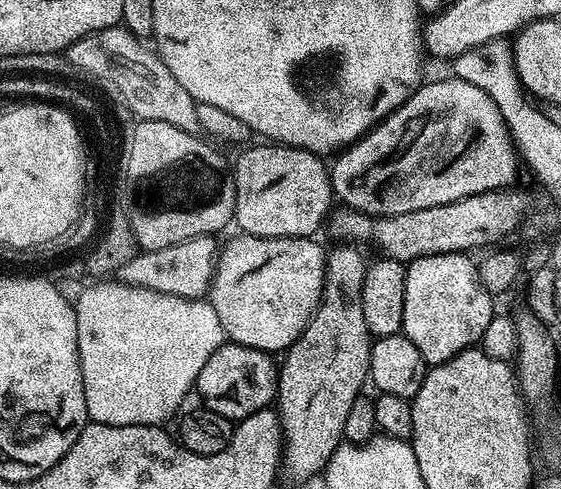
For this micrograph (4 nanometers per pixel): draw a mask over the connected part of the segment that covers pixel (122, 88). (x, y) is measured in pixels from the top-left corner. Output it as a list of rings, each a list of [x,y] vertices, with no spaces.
[[[117,25],[78,40],[66,50],[69,64],[90,73],[120,107],[127,107],[137,120],[170,123],[189,133],[194,133],[195,107],[188,91],[163,63],[162,57],[125,26]]]

